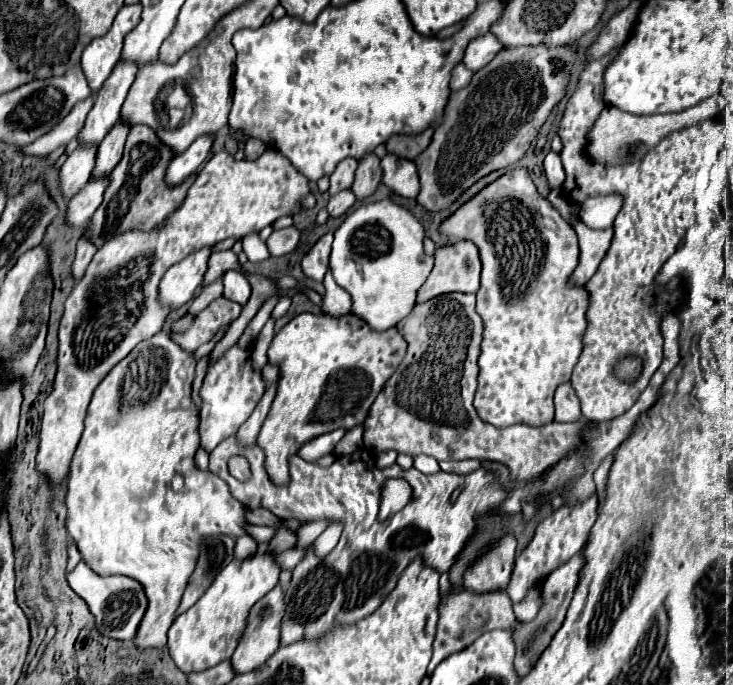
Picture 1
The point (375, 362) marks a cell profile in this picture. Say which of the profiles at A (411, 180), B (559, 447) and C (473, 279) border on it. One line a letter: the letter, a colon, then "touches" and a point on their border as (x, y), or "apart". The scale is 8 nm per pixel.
A: apart
B: touches (391, 374)
C: apart

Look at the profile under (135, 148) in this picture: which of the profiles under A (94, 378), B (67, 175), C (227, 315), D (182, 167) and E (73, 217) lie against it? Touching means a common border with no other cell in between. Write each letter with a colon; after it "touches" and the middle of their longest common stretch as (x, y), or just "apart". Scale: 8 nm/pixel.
A: touches (123, 233)
B: apart
C: apart
D: touches (179, 182)
E: touches (99, 204)

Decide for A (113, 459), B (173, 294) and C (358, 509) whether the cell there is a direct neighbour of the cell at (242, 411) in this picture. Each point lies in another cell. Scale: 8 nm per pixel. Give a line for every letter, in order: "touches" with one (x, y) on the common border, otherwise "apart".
A: touches (198, 428)
B: apart
C: touches (221, 441)

